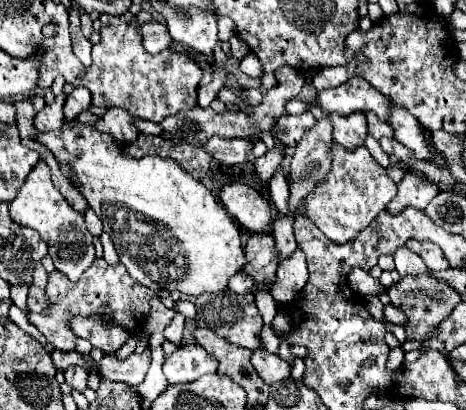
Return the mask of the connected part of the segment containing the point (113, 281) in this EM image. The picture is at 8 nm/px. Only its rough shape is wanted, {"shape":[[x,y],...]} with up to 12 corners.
{"shape":[[97,258],[75,284],[51,272],[45,314],[28,320],[57,350],[73,350],[71,318],[99,314],[133,332],[151,300],[123,264]]}

